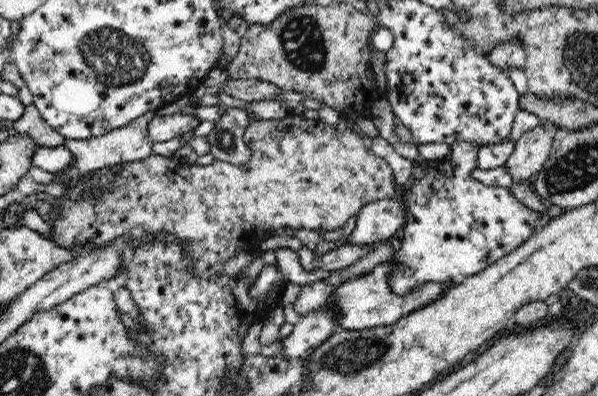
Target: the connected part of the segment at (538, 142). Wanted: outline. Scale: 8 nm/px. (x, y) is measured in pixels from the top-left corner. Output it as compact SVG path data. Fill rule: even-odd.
M545 123L543 126L526 131L514 142L514 150L504 164L513 182L533 177L543 168L546 159L552 154L554 132L558 127L554 123Z

